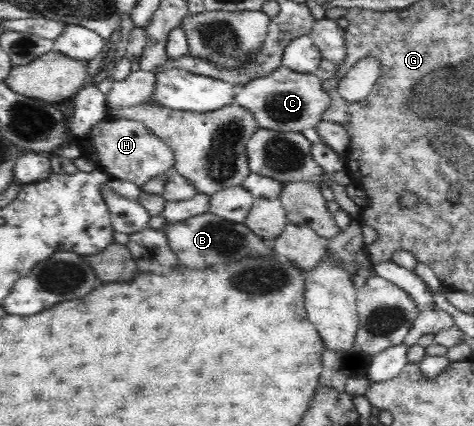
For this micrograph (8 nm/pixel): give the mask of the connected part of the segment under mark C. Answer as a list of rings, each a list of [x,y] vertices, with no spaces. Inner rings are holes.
[[[280,65],[266,77],[258,77],[249,84],[237,87],[235,101],[250,110],[261,127],[266,126],[278,132],[303,132],[317,126],[331,105],[323,82],[315,74],[298,74]]]

